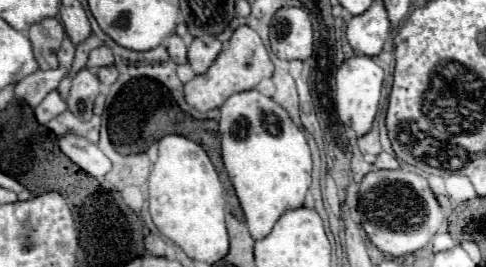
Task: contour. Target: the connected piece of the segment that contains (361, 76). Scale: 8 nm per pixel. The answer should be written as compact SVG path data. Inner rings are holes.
M353 56L353 58L343 62L343 66L337 70L335 80L337 80L335 104L337 104L339 118L341 118L343 125L353 128L355 134L361 138L371 130L373 120L377 116L381 86L383 86L383 70L379 68L379 64L375 64L373 58Z

